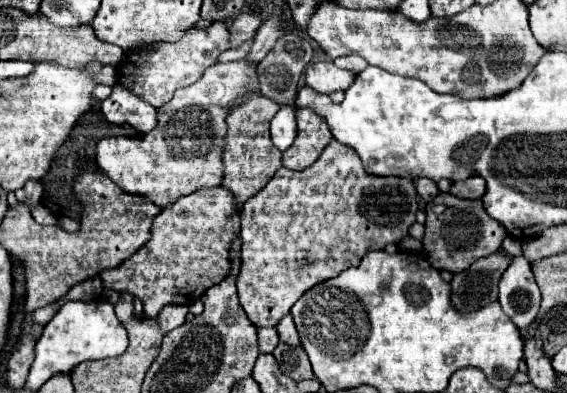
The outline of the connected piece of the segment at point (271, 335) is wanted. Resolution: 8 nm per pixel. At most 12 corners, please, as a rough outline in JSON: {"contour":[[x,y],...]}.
{"contour":[[258,328],[260,352],[272,352],[280,338],[276,328]]}

